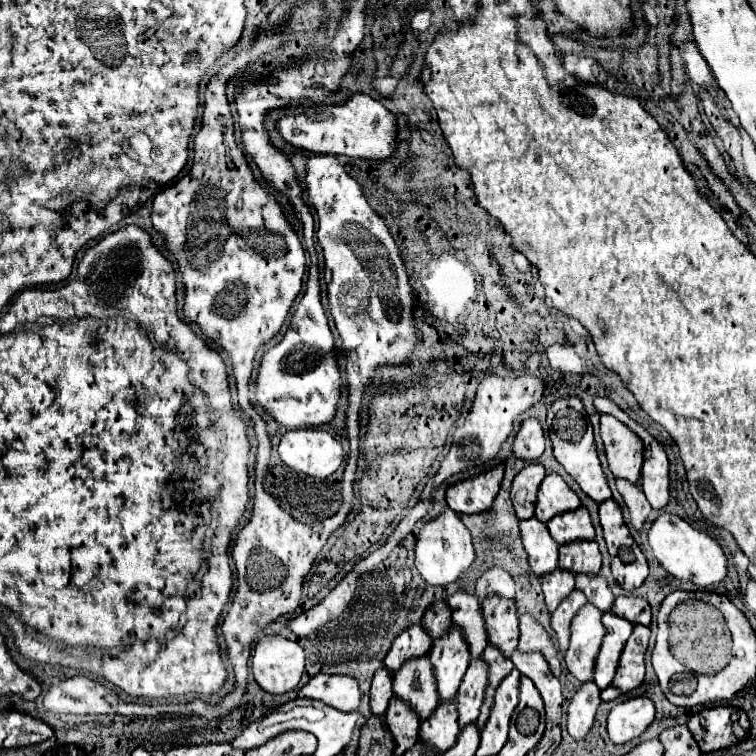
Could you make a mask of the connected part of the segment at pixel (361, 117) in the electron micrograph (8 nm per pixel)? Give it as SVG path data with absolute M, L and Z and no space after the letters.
M353 94L345 104L331 104L331 106L315 106L315 108L289 108L287 116L279 122L281 136L291 142L293 146L315 152L315 154L345 154L351 158L363 160L387 160L395 154L397 146L397 116L389 112L379 100L367 94Z

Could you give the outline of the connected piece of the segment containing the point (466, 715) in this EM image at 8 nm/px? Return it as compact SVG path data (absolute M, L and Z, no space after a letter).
M477 658L469 662L469 668L463 676L463 682L457 692L457 710L459 710L459 728L475 722L479 716L479 708L483 704L483 694L487 688L487 664Z

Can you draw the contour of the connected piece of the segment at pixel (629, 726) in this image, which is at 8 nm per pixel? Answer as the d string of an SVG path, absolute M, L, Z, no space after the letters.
M639 696L617 704L607 718L607 732L615 744L625 744L645 732L655 718L655 706L649 698Z

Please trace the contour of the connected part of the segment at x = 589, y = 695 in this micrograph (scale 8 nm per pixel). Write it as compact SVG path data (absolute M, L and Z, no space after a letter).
M595 682L583 684L569 704L569 714L567 714L569 736L573 736L575 740L583 740L587 736L587 732L593 726L593 718L599 704L601 704L601 698Z

